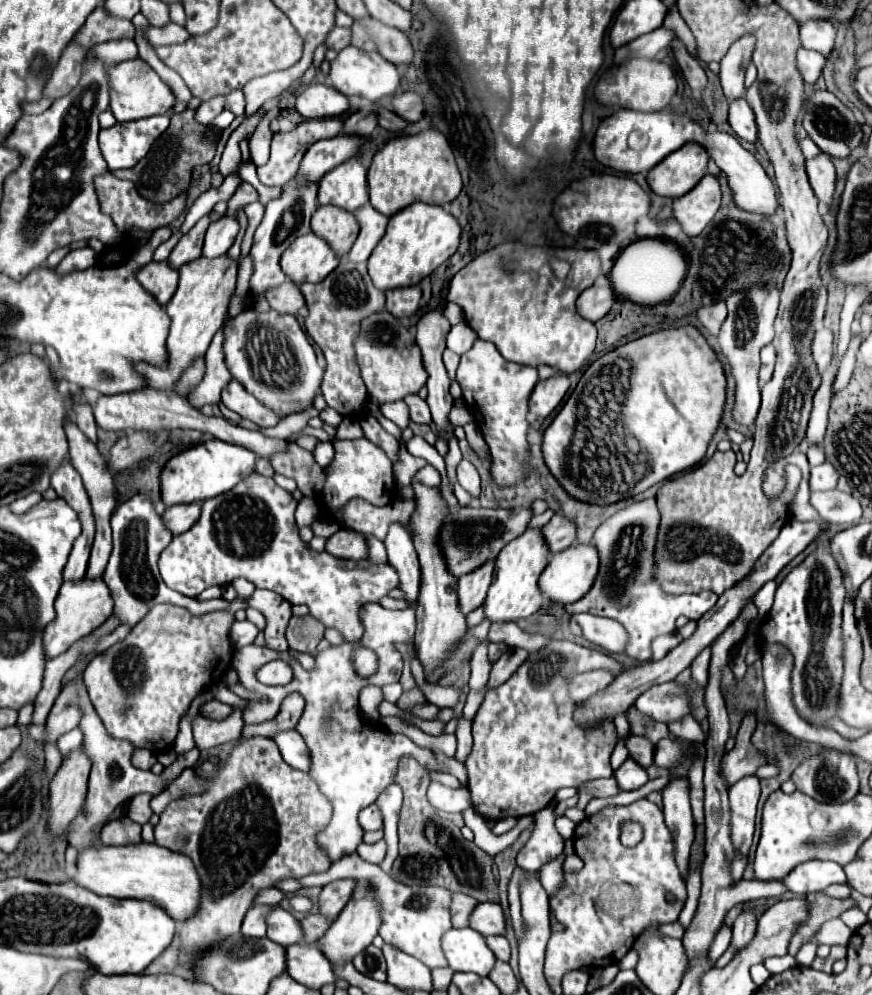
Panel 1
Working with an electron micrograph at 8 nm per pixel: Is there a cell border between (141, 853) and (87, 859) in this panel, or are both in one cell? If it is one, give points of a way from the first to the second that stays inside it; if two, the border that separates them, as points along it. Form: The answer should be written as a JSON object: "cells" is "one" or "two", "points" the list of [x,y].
{"cells":"one","points":[[115,862]]}

